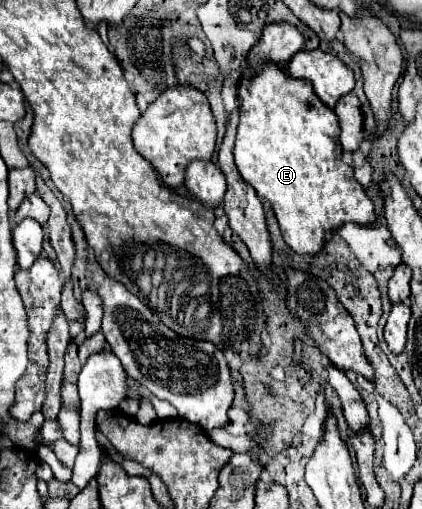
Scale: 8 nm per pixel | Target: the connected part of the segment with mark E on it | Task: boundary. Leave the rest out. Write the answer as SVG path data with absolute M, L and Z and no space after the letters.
M263 65L259 75L239 81L241 123L235 141L235 165L241 177L271 203L285 243L299 255L317 255L325 233L343 223L375 223L373 201L353 177L353 167L341 161L339 123L305 79L291 79L275 65Z

